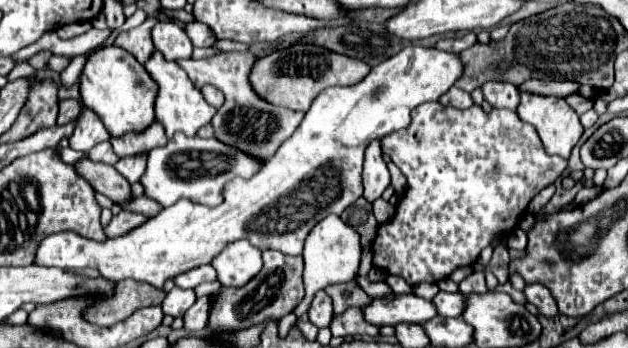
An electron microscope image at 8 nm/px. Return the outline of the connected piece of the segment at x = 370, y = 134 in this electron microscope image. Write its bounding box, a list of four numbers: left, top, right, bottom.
[37,45,463,288]

